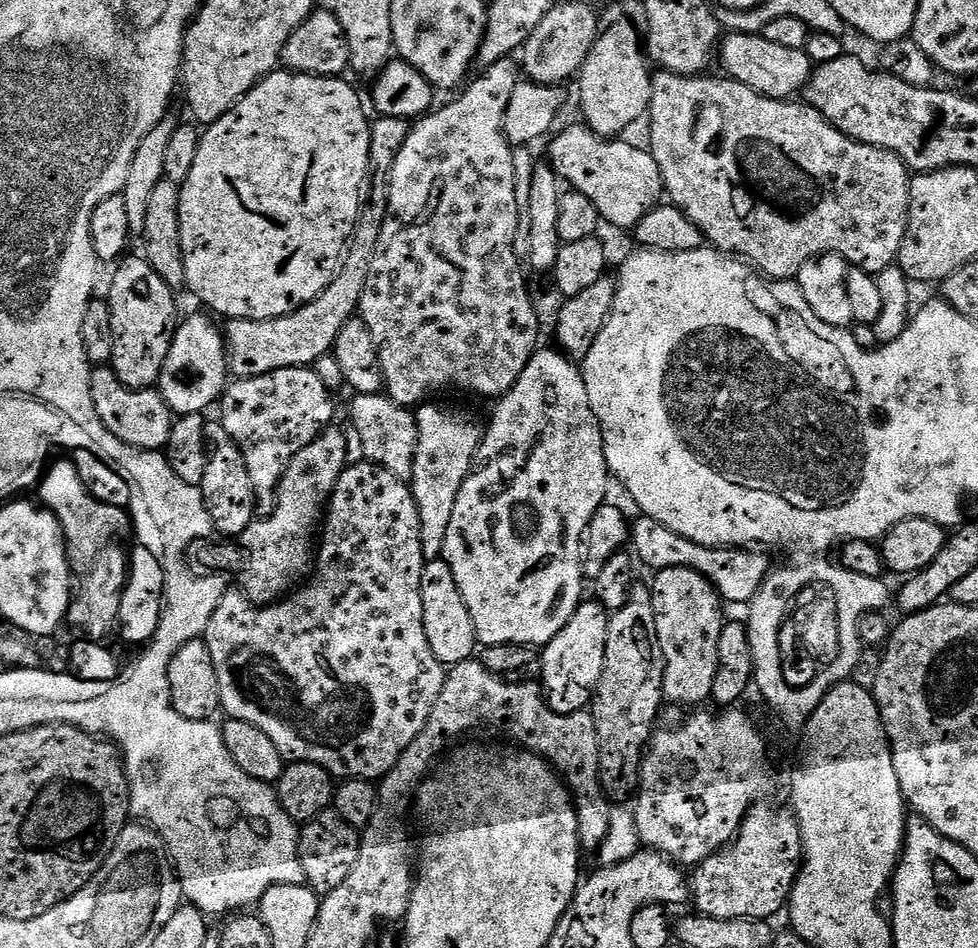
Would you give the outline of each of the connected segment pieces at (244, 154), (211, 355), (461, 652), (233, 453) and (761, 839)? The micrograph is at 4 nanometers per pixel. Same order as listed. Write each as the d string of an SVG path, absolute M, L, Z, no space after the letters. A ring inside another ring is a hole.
M277 70L248 91L221 120L207 125L201 135L190 178L180 185L180 245L186 266L187 291L192 291L209 308L205 308L209 313L228 320L273 320L321 296L340 273L362 215L360 195L364 192L364 179L370 176L372 141L372 124L364 113L364 104L346 81L335 76L307 76Z
M203 315L192 316L189 320L181 319L179 321L170 346L170 354L166 354L166 362L162 366L158 390L162 394L162 398L170 406L170 410L177 417L207 413L207 408L212 403L213 407L223 397L230 383L230 363L228 361L228 345L225 333L222 331L221 325L219 328L215 324L217 321L211 315Z
M442 558L427 561L422 570L422 618L426 626L426 642L430 642L430 650L434 650L434 658L438 658L440 664L455 666L471 660L477 655L478 641L474 630L474 622L470 618L470 610L466 610L462 590L458 590L458 582L454 582L454 574L448 563Z
M208 422L204 426L204 442L208 446L206 475L202 477L199 490L204 499L206 510L212 519L213 529L221 532L221 537L238 538L257 519L254 482L250 482L250 470L246 470L246 458L230 434L226 434L224 425Z
M768 802L757 804L741 822L736 839L696 865L690 876L690 896L696 899L699 915L723 920L768 920L789 903L804 858L804 842L795 815L784 808L771 808Z

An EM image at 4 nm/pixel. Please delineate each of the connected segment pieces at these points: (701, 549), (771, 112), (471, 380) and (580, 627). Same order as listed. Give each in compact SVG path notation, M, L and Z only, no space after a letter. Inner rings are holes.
M641 515L639 519L633 521L630 528L630 544L634 546L633 553L635 557L639 558L653 571L660 571L668 568L686 568L692 569L696 573L702 574L709 582L716 588L716 592L719 593L721 599L732 604L744 604L747 605L753 600L757 599L760 594L767 578L769 577L772 565L770 566L766 557L756 553L756 550L747 550L744 548L714 548L702 546L700 543L694 543L690 539L682 538L680 534L675 534L666 526L662 526L657 520L650 518L649 516Z
M663 70L657 71L652 78L652 106L650 109L650 120L652 116L652 144L650 143L650 151L652 156L658 162L658 170L664 179L664 191L667 199L671 201L675 207L682 210L682 214L686 214L686 218L690 218L690 222L694 222L694 226L698 226L698 230L702 230L705 241L718 252L726 252L730 256L735 256L749 264L753 268L759 270L765 277L771 278L773 281L777 280L792 280L799 274L800 267L806 263L814 260L817 257L825 256L828 253L840 256L846 260L851 267L861 268L864 272L871 272L879 274L888 267L897 263L900 247L908 233L908 211L910 210L910 186L912 181L910 179L910 169L907 164L902 162L902 158L898 158L892 152L887 152L881 148L874 146L866 146L862 142L850 139L846 134L842 134L834 126L830 126L830 122L826 122L826 118L822 118L822 114L818 114L818 110L814 110L808 103L799 102L800 104L792 104L791 99L786 100L771 100L768 96L758 94L754 90L750 90L750 86L746 86L742 82L733 80L731 78L723 78L724 80L715 80L712 74L705 74L703 76L679 76L673 72L665 72Z
M509 58L483 69L480 75L484 76L478 77L472 85L469 83L453 104L446 105L441 112L433 111L415 121L402 150L398 152L398 158L394 160L394 170L388 173L388 209L380 227L366 286L362 290L358 316L366 322L366 326L370 326L370 334L374 334L378 362L384 375L384 392L394 403L406 409L412 410L431 401L439 392L473 392L476 396L503 397L511 392L541 343L540 320L536 317L536 308L528 293L528 280L524 277L525 265L515 252L515 238L522 219L522 196L515 178L514 145L508 141L504 129L510 100L514 98L514 90L522 83L521 65L514 61L515 59Z
M595 598L585 599L574 610L570 622L540 652L539 683L544 699L558 714L583 712L591 705L593 692L602 676L606 658L607 628L610 614Z

